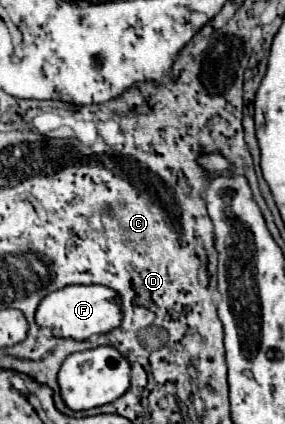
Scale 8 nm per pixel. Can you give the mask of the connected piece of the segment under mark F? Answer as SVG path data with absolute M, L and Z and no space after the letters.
M67 286L47 294L35 312L35 322L39 328L49 328L55 338L89 340L93 334L107 334L121 324L119 298L113 290L105 286Z

